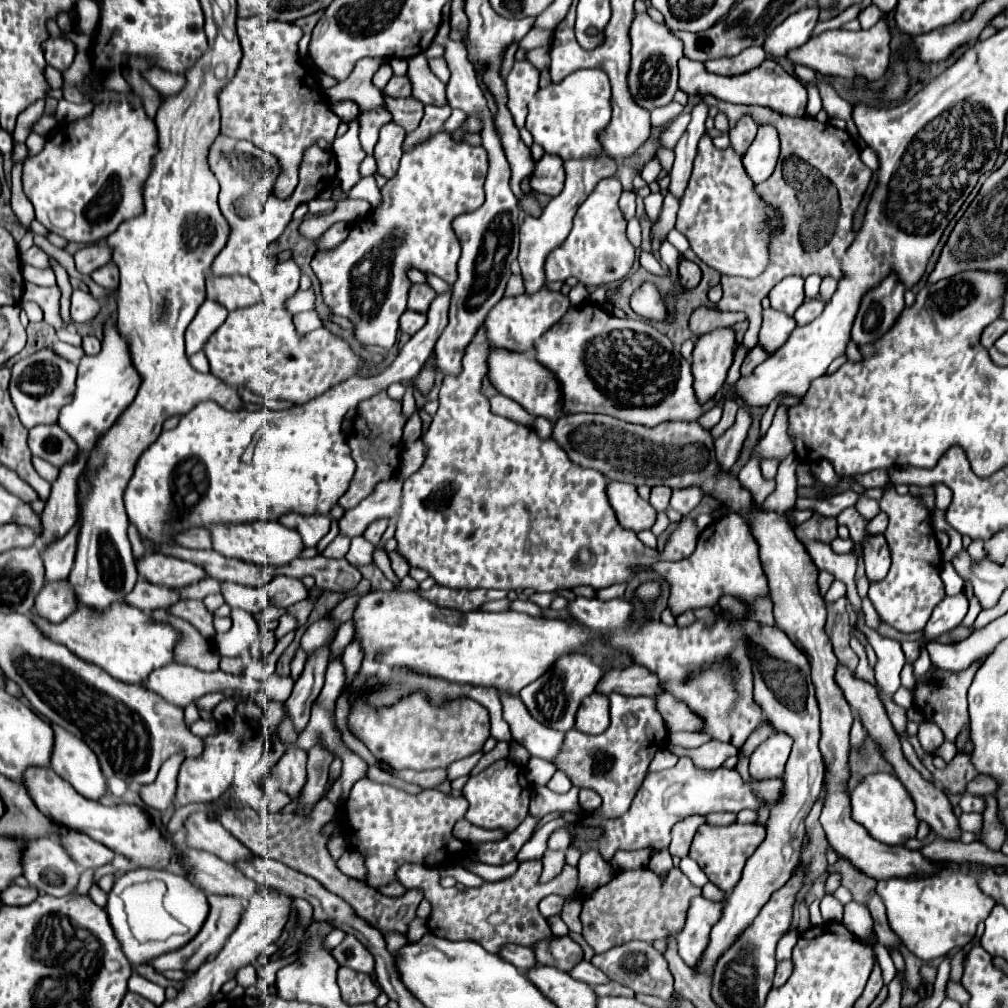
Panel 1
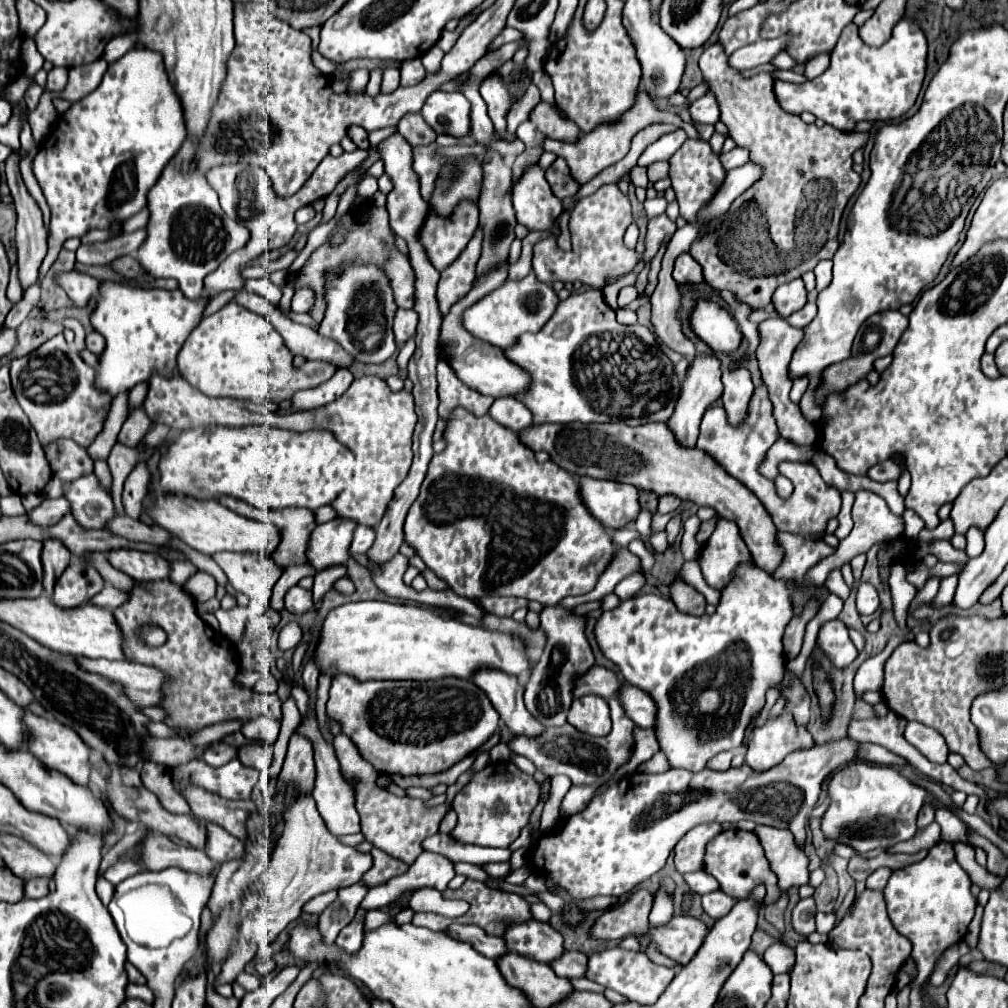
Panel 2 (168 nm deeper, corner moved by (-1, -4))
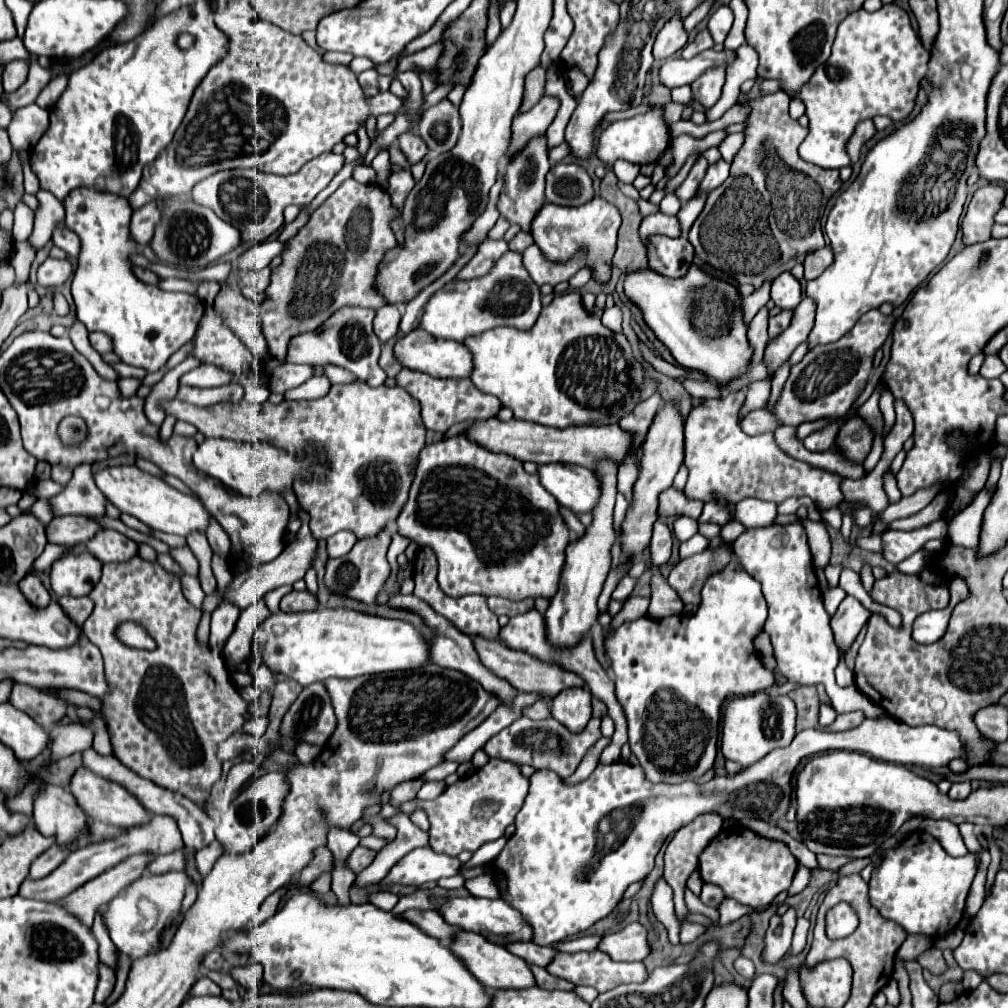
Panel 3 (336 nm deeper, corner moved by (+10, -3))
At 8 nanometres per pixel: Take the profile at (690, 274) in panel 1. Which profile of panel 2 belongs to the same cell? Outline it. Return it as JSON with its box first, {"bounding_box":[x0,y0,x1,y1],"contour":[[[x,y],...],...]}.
{"bounding_box":[673,253,703,285],"contour":[[[683,253],[683,255],[675,261],[673,279],[675,279],[679,285],[697,285],[697,283],[703,281],[701,265],[699,265],[689,253]]]}

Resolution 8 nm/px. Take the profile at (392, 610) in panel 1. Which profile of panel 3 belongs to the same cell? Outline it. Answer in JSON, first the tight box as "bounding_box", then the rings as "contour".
{"bounding_box":[252,608,430,686],"contour":[[[318,608],[312,612],[270,614],[264,622],[258,624],[252,642],[252,654],[260,656],[272,672],[284,674],[296,680],[300,686],[324,682],[328,678],[356,678],[362,674],[418,668],[420,664],[428,662],[428,650],[430,650],[428,642],[422,636],[418,636],[418,632],[408,622],[378,618],[348,608],[322,608],[322,610]]]}

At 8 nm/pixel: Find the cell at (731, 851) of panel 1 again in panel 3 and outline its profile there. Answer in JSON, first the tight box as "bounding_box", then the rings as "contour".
{"bounding_box":[700,824,798,908],"contour":[[[740,824],[722,830],[700,854],[702,880],[720,886],[726,898],[752,908],[768,906],[780,892],[788,890],[796,868],[798,860],[784,842],[764,838]]]}

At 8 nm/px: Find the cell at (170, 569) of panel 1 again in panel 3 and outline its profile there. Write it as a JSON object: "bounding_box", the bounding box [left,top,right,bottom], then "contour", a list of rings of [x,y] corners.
{"bounding_box":[88,528,138,562],"contour":[[[102,528],[88,542],[88,552],[92,552],[100,562],[124,562],[138,552],[138,544],[116,530]]]}

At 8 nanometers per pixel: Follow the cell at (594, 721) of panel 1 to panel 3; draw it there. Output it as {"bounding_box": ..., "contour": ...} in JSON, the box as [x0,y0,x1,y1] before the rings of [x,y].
{"bounding_box":[552,688,592,732],"contour":[[[566,688],[552,698],[552,716],[570,732],[580,732],[592,716],[588,688]]]}

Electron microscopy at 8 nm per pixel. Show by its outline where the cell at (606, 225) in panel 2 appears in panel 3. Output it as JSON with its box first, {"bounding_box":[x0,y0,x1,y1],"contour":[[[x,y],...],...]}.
{"bounding_box":[522,244,584,286],"contour":[[[534,244],[528,246],[522,256],[524,256],[524,268],[528,270],[530,278],[538,286],[542,286],[542,284],[556,286],[558,282],[570,280],[584,266],[582,256],[576,256],[576,260],[568,260],[568,264],[548,264],[548,260],[544,260],[544,256],[540,256],[540,248],[536,248]]]}

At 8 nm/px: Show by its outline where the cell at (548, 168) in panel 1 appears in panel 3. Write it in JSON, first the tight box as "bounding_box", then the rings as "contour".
{"bounding_box":[546,162,594,206],"contour":[[[560,162],[546,176],[546,200],[558,206],[582,206],[594,198],[592,178],[582,164]]]}

